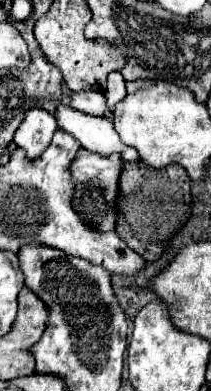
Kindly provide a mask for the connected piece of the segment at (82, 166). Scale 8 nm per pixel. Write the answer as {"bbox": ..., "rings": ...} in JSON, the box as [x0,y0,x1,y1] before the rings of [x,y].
{"bbox":[69,147,123,233],"rings":[[[81,147],[77,157],[71,161],[69,173],[71,173],[71,181],[75,185],[71,205],[89,229],[101,231],[101,233],[115,229],[115,223],[117,223],[117,217],[119,217],[115,203],[121,195],[121,189],[119,189],[121,171],[123,171],[123,157],[119,153],[99,155],[99,153],[93,153],[93,151]]]}

